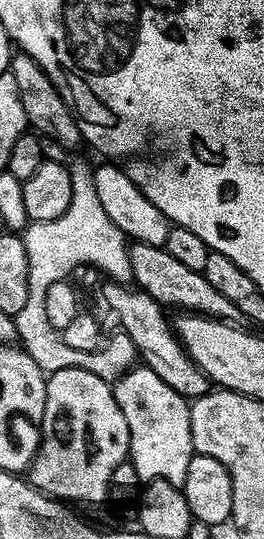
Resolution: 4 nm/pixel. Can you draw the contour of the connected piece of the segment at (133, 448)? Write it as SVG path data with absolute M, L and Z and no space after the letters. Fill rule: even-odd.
M145 365L131 366L121 377L113 380L116 405L128 421L130 434L129 463L134 466L143 484L154 479L168 481L168 485L182 487L184 477L188 477L188 461L196 454L192 445L192 425L190 424L190 403L185 395L176 393L152 373Z

